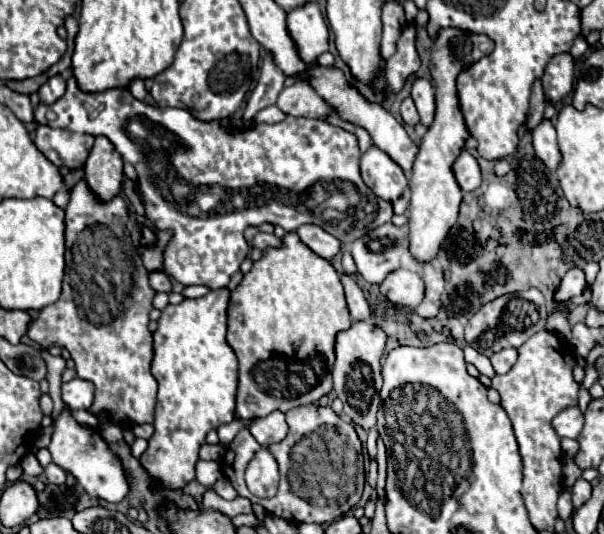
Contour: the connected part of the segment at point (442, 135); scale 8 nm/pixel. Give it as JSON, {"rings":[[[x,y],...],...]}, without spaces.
{"rings":[[[442,29],[438,39],[434,41],[432,49],[432,77],[436,81],[436,117],[434,123],[428,127],[428,133],[422,137],[420,143],[420,153],[414,161],[412,177],[410,177],[410,217],[408,217],[408,227],[410,227],[410,253],[418,263],[428,263],[432,261],[440,245],[444,243],[448,231],[458,219],[458,207],[462,201],[462,189],[458,187],[454,173],[450,171],[454,159],[460,155],[466,139],[468,139],[468,129],[464,125],[464,117],[460,113],[458,105],[458,95],[456,95],[456,75],[458,71],[470,67],[476,63],[480,57],[486,53],[480,49],[482,41],[490,41],[484,35],[474,35],[468,31],[460,29]]]}

